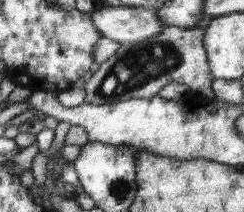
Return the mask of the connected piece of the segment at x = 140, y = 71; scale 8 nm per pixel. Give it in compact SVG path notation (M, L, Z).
M166 26L150 39L138 41L138 43L121 44L108 61L100 64L100 69L91 75L87 81L87 86L83 87L83 91L86 93L85 104L100 106L128 99L150 99L158 96L160 89L168 83L183 83L189 87L190 92L200 91L200 94L214 98L214 92L211 88L211 79L214 77L211 74L206 48L202 41L204 30L195 27Z

